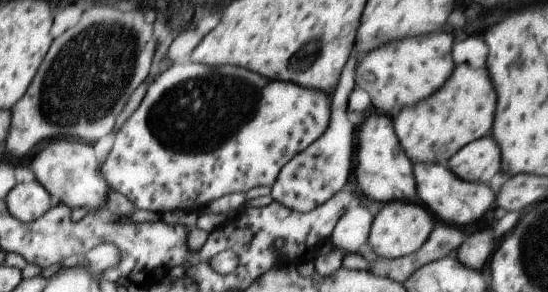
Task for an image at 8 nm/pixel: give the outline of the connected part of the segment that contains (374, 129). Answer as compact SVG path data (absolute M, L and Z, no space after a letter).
M370 110L356 137L356 165L354 179L357 183L357 193L366 195L378 203L412 202L416 201L416 181L413 175L412 161L402 151L396 132L393 130L393 120L382 112Z

